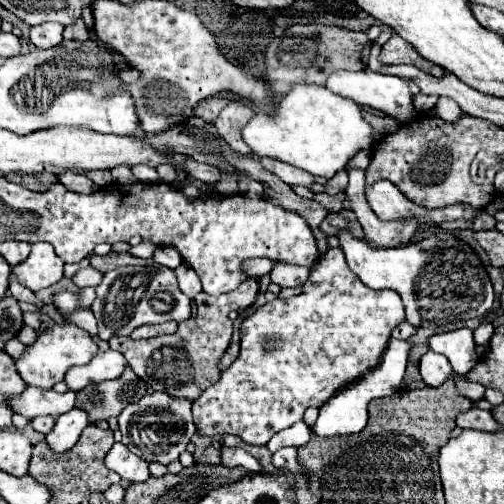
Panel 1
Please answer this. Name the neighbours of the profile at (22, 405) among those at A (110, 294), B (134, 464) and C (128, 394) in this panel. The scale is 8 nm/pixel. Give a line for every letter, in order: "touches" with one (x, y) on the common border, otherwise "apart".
A: apart
B: apart
C: touches (75, 399)

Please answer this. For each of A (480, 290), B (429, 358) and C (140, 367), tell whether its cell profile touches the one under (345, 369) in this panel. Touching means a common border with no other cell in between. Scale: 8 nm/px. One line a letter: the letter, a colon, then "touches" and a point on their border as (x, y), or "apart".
A: touches (369, 286)
B: apart
C: touches (212, 383)

